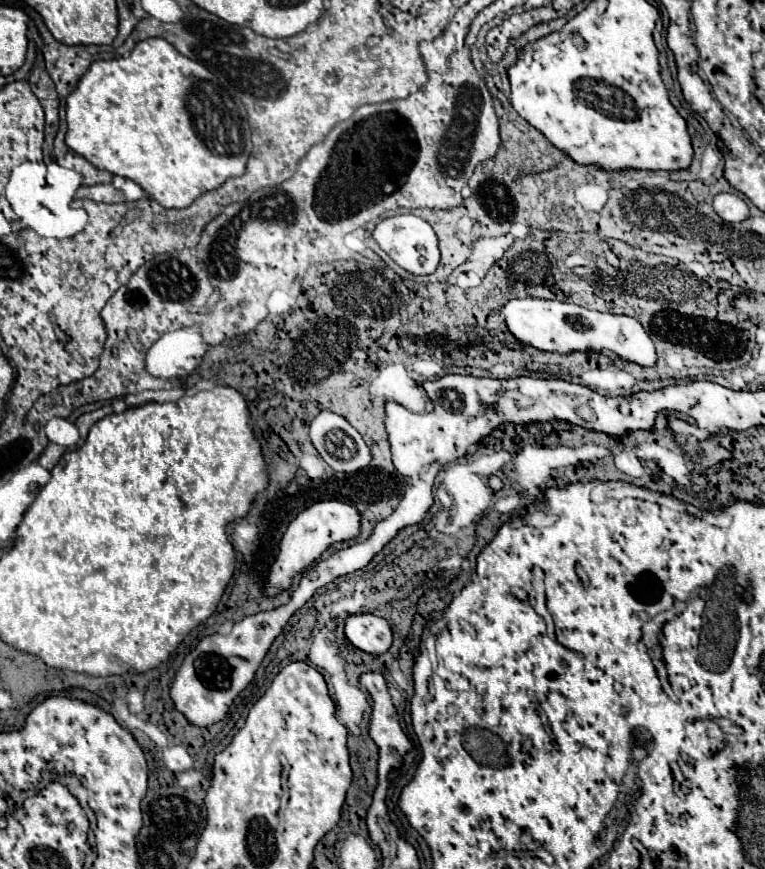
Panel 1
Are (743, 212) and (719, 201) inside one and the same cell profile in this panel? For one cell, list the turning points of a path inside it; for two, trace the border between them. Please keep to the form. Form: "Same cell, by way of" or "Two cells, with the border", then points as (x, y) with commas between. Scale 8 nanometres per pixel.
Same cell, by way of (731, 203)

